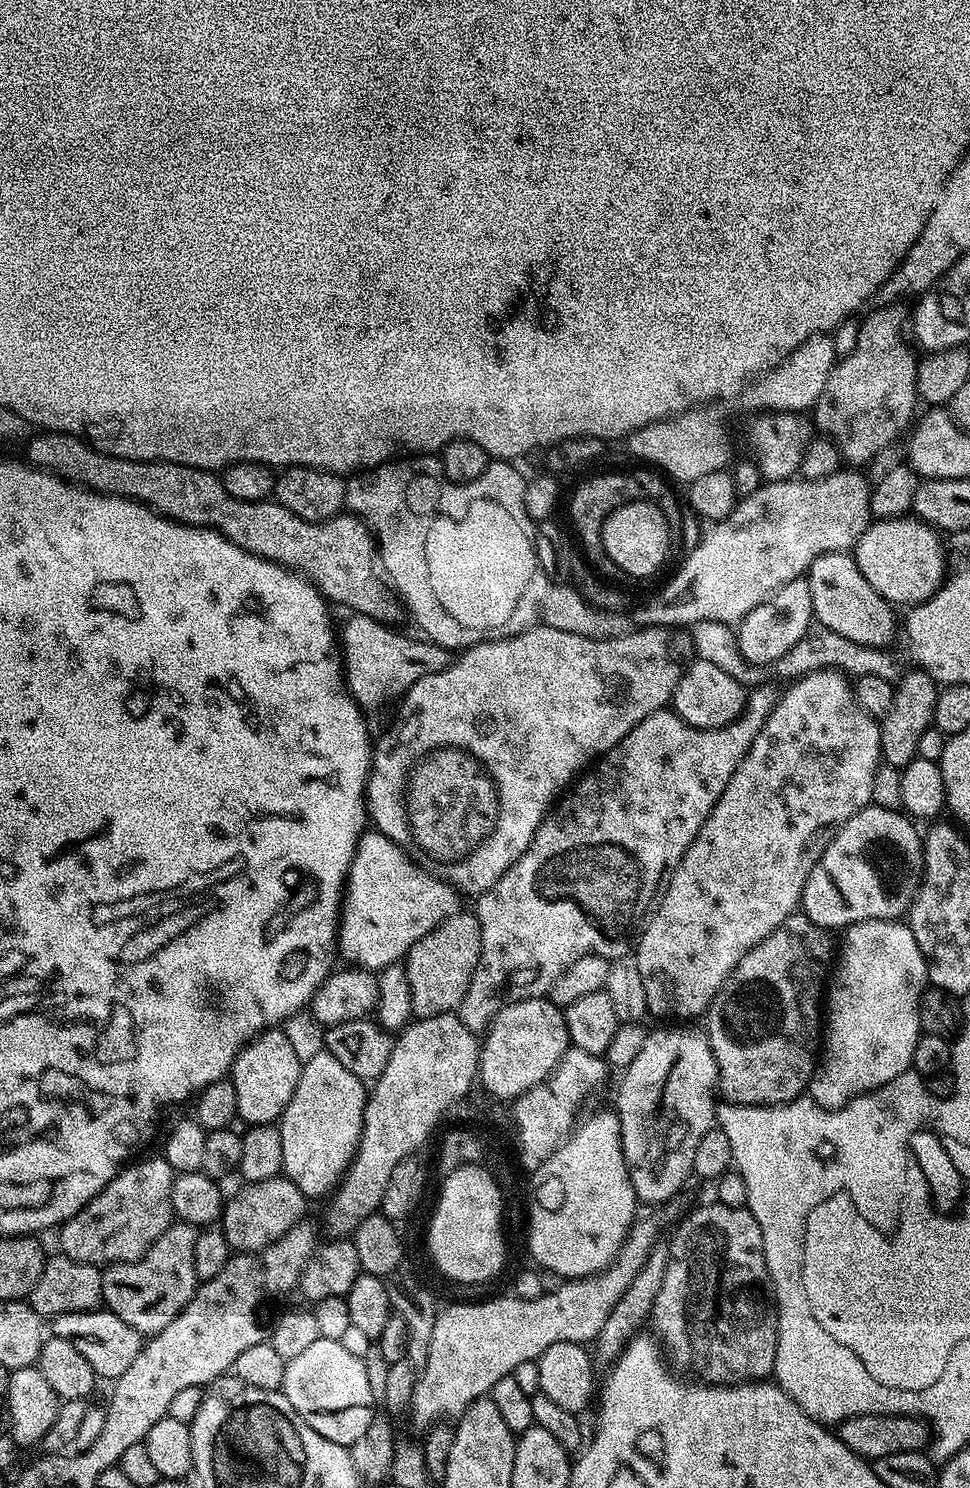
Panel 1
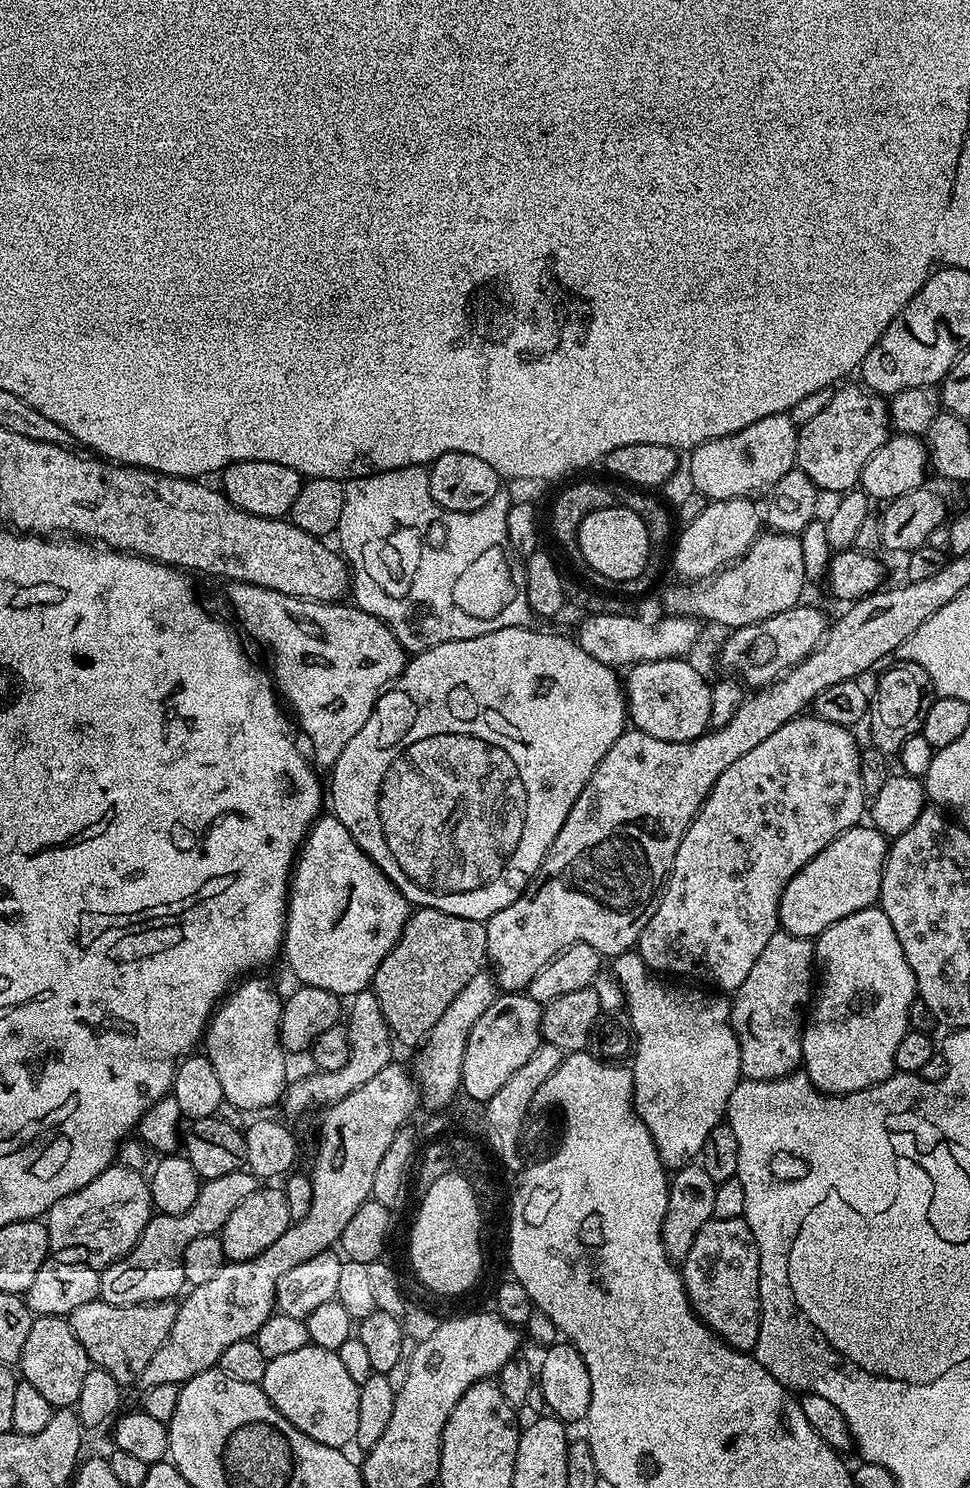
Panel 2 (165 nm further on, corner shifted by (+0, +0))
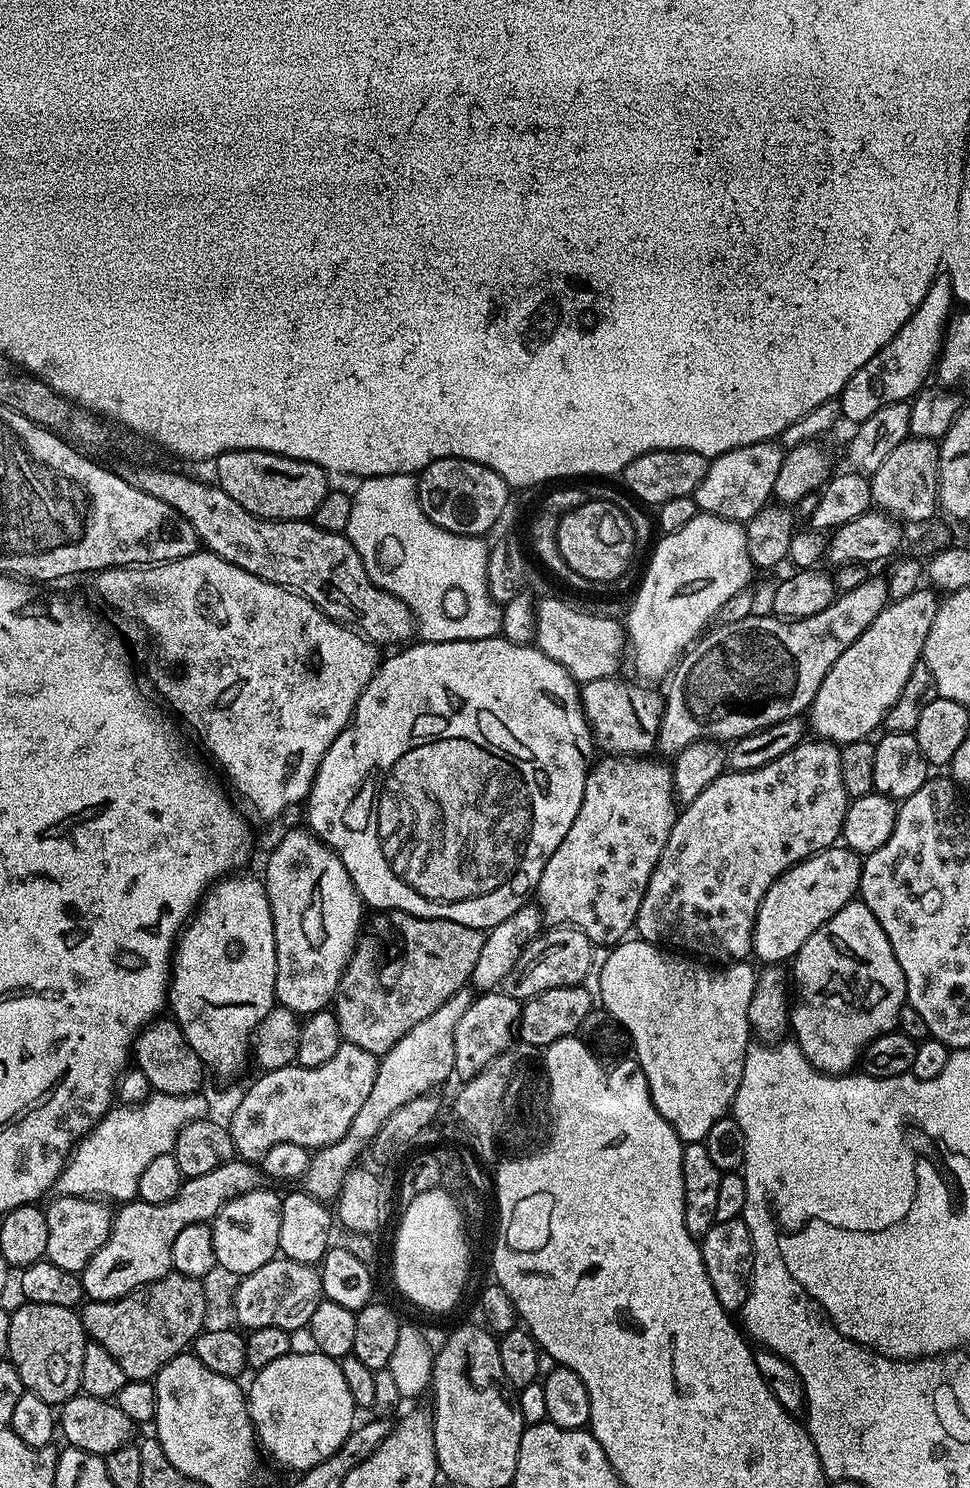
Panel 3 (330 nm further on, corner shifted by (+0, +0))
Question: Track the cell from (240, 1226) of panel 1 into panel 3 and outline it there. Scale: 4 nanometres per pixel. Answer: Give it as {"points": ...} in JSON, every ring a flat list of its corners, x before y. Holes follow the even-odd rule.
{"points":[[261,1186,228,1200,226,1206,210,1222,214,1234,214,1254,221,1269,233,1272,236,1278,254,1274,266,1262,277,1259,280,1251,278,1230,282,1230,282,1196]]}

